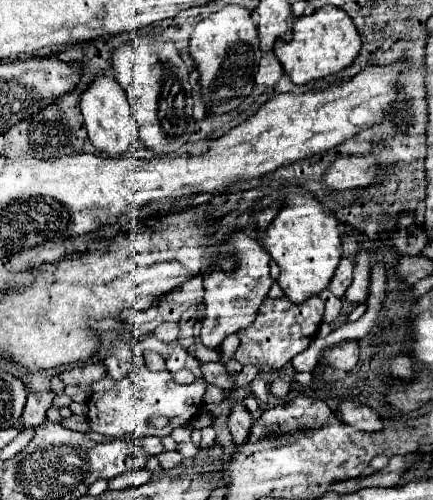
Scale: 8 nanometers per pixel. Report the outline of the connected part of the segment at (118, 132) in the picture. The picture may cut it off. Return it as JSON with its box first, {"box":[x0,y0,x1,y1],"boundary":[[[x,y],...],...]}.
{"box":[80,75,138,157],"boundary":[[[110,75],[94,77],[80,97],[80,109],[88,129],[88,137],[98,151],[106,151],[110,157],[118,157],[138,139],[138,125],[128,105],[128,95],[122,91],[120,83]]]}

